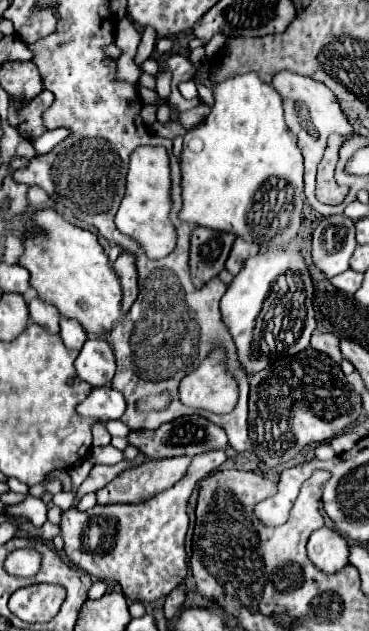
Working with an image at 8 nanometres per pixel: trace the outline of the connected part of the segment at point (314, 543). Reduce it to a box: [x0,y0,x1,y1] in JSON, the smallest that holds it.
[307,528,349,574]

